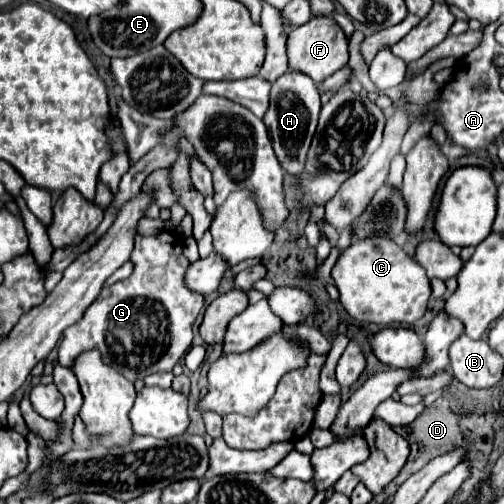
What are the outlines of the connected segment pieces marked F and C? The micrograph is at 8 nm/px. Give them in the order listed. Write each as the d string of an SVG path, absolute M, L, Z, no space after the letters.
M312 18L288 34L288 70L310 76L316 84L348 64L348 40L332 18Z
M366 238L354 242L340 254L332 268L332 278L346 312L354 320L380 326L414 324L426 314L432 294L426 270L388 238Z

